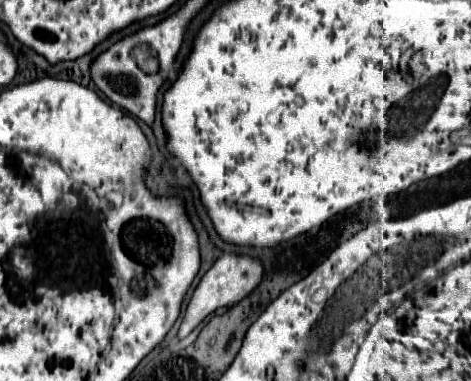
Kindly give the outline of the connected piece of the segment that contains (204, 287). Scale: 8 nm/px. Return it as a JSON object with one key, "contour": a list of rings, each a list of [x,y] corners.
{"contour":[[[222,255],[208,271],[206,275],[200,279],[198,287],[194,289],[188,305],[186,305],[186,313],[182,317],[182,325],[178,329],[178,339],[184,339],[186,335],[190,335],[210,313],[214,313],[220,307],[226,307],[230,303],[238,303],[242,297],[246,297],[262,279],[262,267],[260,261],[250,259],[250,257],[242,257],[242,255]]]}

